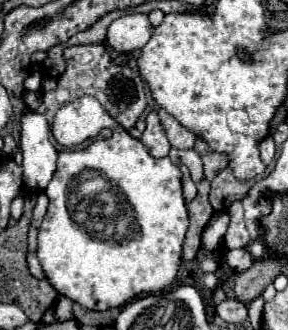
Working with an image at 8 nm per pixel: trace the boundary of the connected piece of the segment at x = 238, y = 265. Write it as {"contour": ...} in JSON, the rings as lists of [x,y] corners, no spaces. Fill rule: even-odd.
{"contour":[[[245,248],[229,250],[227,256],[225,256],[225,260],[227,260],[227,264],[229,264],[233,270],[237,270],[237,272],[243,272],[243,270],[251,268],[251,264],[253,264],[253,258],[251,258],[251,254],[249,254]]]}

